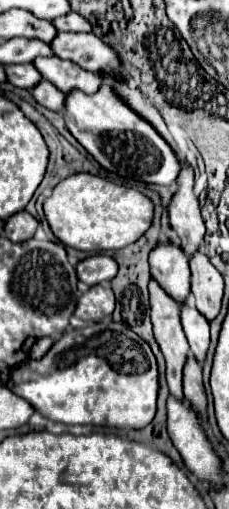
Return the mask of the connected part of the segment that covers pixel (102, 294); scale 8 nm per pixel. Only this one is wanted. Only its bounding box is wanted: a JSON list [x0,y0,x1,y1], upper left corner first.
[75,283,115,321]

